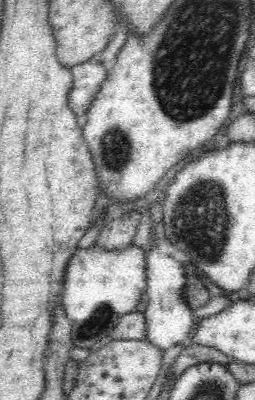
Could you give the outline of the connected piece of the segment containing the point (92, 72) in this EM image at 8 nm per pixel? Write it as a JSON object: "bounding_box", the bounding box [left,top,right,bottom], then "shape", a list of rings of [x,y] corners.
{"bounding_box":[68,57,107,118],"shape":[[[99,57],[87,60],[81,65],[71,68],[73,86],[69,93],[68,105],[76,118],[88,111],[94,98],[107,76],[106,66],[101,64]]]}

